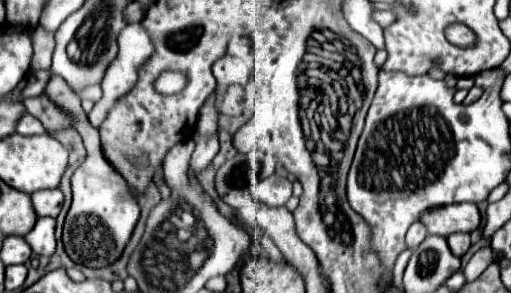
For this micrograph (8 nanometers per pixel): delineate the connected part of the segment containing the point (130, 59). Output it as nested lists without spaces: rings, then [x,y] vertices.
[[[129,24],[123,32],[121,32],[121,38],[117,38],[119,42],[119,54],[117,54],[117,62],[113,62],[113,66],[109,66],[109,70],[105,72],[105,78],[101,82],[101,88],[103,88],[103,98],[99,102],[95,102],[93,110],[87,114],[89,122],[93,126],[99,126],[107,112],[113,108],[113,104],[123,98],[139,80],[139,70],[141,66],[145,66],[145,62],[155,54],[155,44],[153,44],[153,36],[147,32],[147,28],[143,28],[143,24]]]

